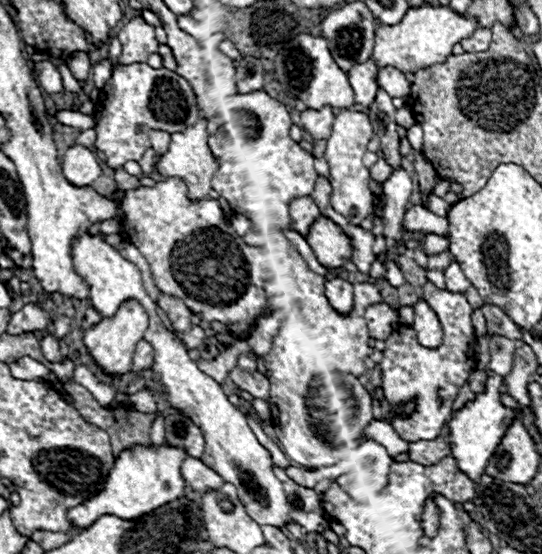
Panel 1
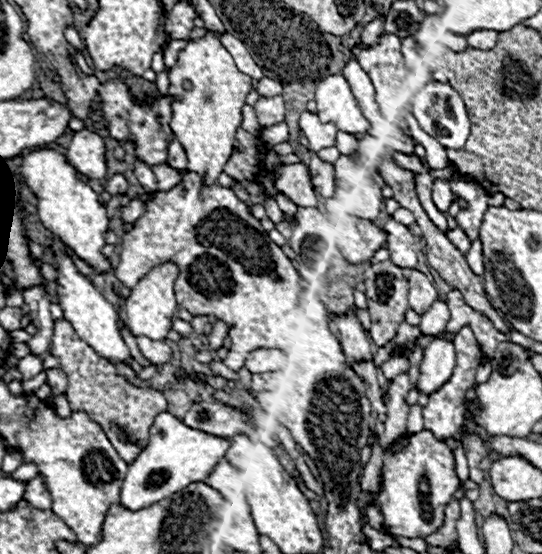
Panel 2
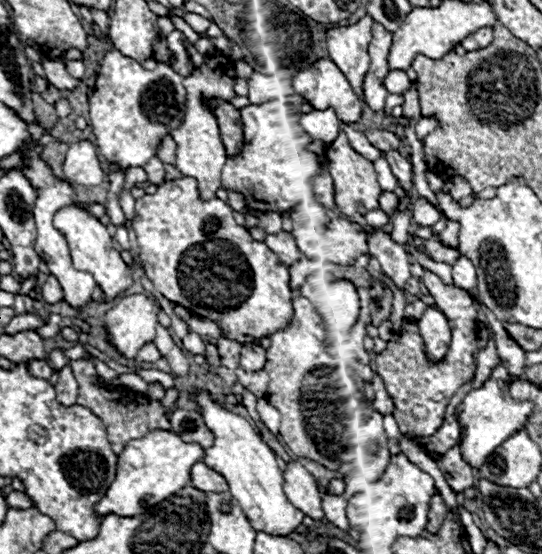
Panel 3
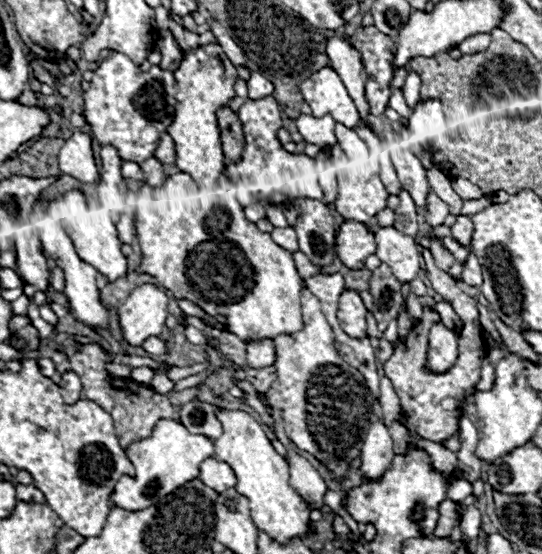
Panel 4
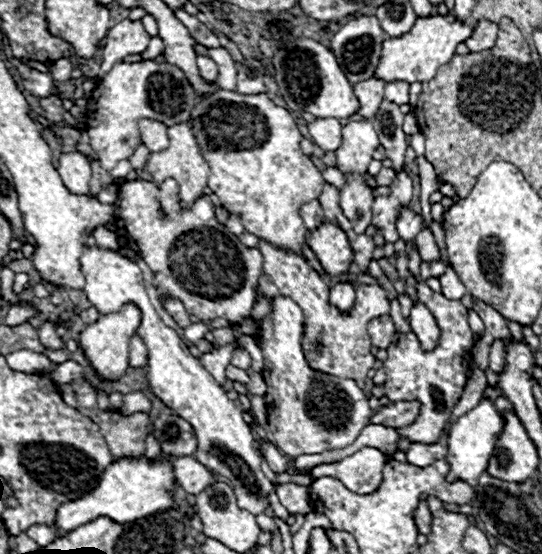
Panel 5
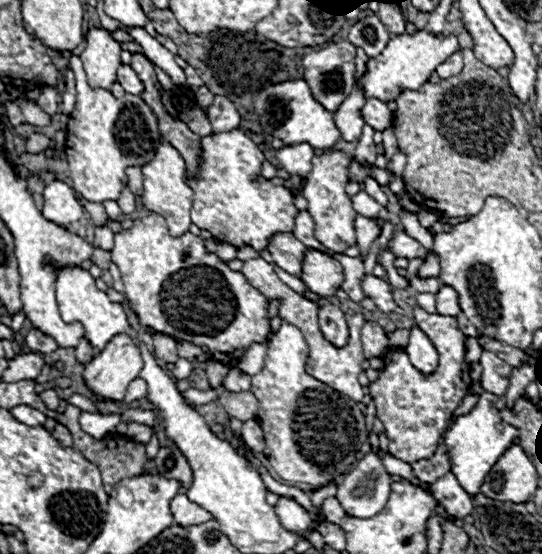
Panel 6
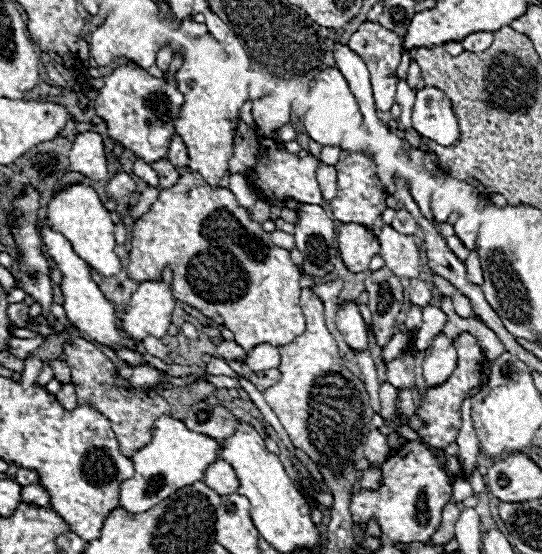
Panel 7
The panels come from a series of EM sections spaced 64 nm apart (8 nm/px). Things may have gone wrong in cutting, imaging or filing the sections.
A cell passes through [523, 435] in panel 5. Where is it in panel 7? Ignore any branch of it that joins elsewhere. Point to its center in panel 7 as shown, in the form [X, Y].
[516, 479]

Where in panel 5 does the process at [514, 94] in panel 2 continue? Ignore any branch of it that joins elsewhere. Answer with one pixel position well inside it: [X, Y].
[480, 109]

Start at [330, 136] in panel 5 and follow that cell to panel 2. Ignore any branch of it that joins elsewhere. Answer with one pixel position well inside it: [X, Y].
[320, 136]

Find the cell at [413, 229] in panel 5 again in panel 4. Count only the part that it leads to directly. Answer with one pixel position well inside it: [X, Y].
[439, 210]

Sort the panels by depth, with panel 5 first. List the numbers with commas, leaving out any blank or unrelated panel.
5, 1, 6, 3, 4, 7, 2

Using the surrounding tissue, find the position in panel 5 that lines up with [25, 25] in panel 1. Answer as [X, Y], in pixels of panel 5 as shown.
[9, 34]

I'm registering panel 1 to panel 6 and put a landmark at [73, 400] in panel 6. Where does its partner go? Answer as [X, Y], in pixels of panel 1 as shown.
[77, 357]

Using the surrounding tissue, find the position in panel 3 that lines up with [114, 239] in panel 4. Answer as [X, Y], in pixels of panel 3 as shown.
[110, 244]

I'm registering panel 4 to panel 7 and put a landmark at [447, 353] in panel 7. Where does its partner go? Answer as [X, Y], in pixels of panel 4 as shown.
[449, 350]

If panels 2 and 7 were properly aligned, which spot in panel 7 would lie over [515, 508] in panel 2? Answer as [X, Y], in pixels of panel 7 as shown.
[516, 513]

